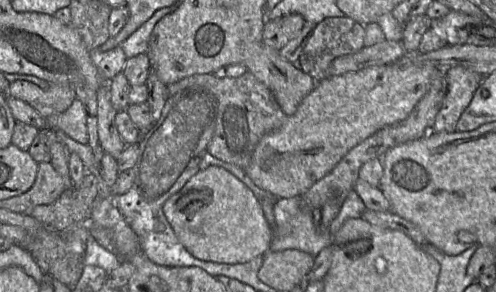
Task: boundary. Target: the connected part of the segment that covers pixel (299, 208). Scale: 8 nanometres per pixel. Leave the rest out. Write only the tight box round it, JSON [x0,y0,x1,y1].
[269,197,333,257]

